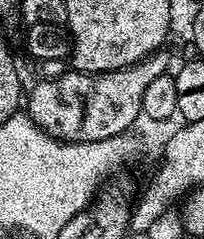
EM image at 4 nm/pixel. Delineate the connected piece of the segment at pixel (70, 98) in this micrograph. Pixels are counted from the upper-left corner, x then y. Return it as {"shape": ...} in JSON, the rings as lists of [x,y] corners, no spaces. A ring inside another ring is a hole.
{"shape":[[[168,49],[156,50],[148,54],[136,66],[127,66],[124,70],[108,70],[102,74],[87,74],[83,70],[70,69],[69,74],[61,74],[58,78],[45,78],[33,91],[27,94],[27,113],[40,130],[46,130],[60,142],[94,142],[107,140],[116,134],[132,131],[133,121],[142,117],[143,92],[156,78],[170,73]]]}

